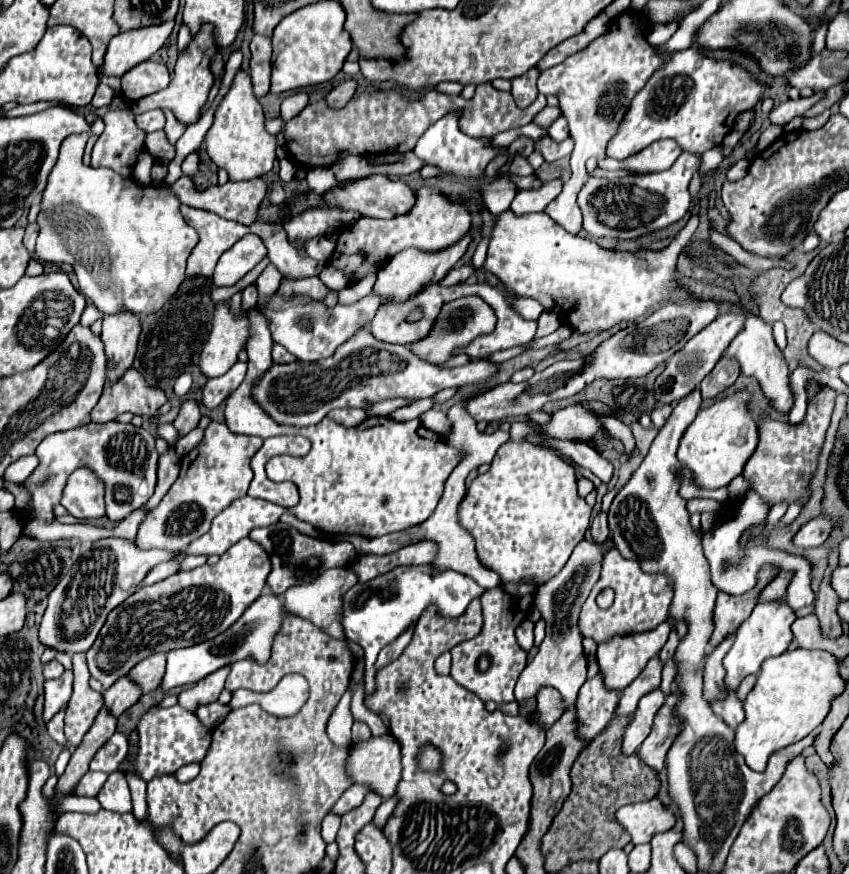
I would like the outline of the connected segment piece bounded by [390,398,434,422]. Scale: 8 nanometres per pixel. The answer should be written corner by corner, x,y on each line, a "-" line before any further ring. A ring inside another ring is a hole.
432,398
418,399
408,406
395,410
391,413
390,418
399,422
415,419
433,406
434,401

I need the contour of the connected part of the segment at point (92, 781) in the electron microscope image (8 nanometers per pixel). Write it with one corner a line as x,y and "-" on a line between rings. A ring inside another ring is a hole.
85,773
79,781
79,785
69,793
69,795
77,795
77,797
97,797
97,793
101,791
101,787
107,781
107,773

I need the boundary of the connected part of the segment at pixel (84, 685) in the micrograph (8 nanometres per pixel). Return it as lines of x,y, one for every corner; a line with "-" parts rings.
83,653
73,655
73,695
65,709
65,737
71,745
79,745
83,735
93,725
99,709
103,707
103,695
89,687
89,669

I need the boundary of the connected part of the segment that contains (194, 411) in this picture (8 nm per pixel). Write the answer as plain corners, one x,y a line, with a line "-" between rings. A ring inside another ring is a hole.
185,401
181,405
181,411
177,415
177,419
173,421
173,427
177,429
177,433
183,437
187,435
189,431
193,431
197,425
199,425
199,419
201,419
201,413
199,413
199,405
195,401

